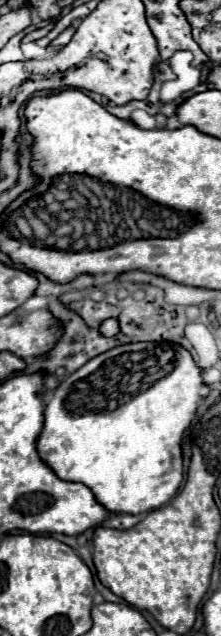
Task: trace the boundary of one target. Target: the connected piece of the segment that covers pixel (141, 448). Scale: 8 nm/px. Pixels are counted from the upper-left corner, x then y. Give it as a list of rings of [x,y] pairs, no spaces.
[[[135,342],[135,344],[123,344],[123,346],[115,346],[113,350],[107,350],[99,356],[95,356],[95,360],[89,360],[87,364],[83,364],[83,368],[79,368],[77,372],[73,372],[67,380],[63,380],[53,392],[51,398],[47,400],[45,406],[45,426],[43,432],[39,436],[37,448],[41,458],[55,470],[55,474],[63,480],[71,480],[71,482],[83,482],[87,484],[95,498],[111,512],[123,512],[123,514],[143,514],[143,512],[151,512],[163,504],[167,504],[175,492],[179,490],[181,482],[183,482],[183,450],[181,450],[181,438],[185,434],[185,430],[191,426],[195,412],[203,400],[201,396],[201,388],[203,388],[203,370],[195,364],[191,352],[179,344],[173,342]]]

